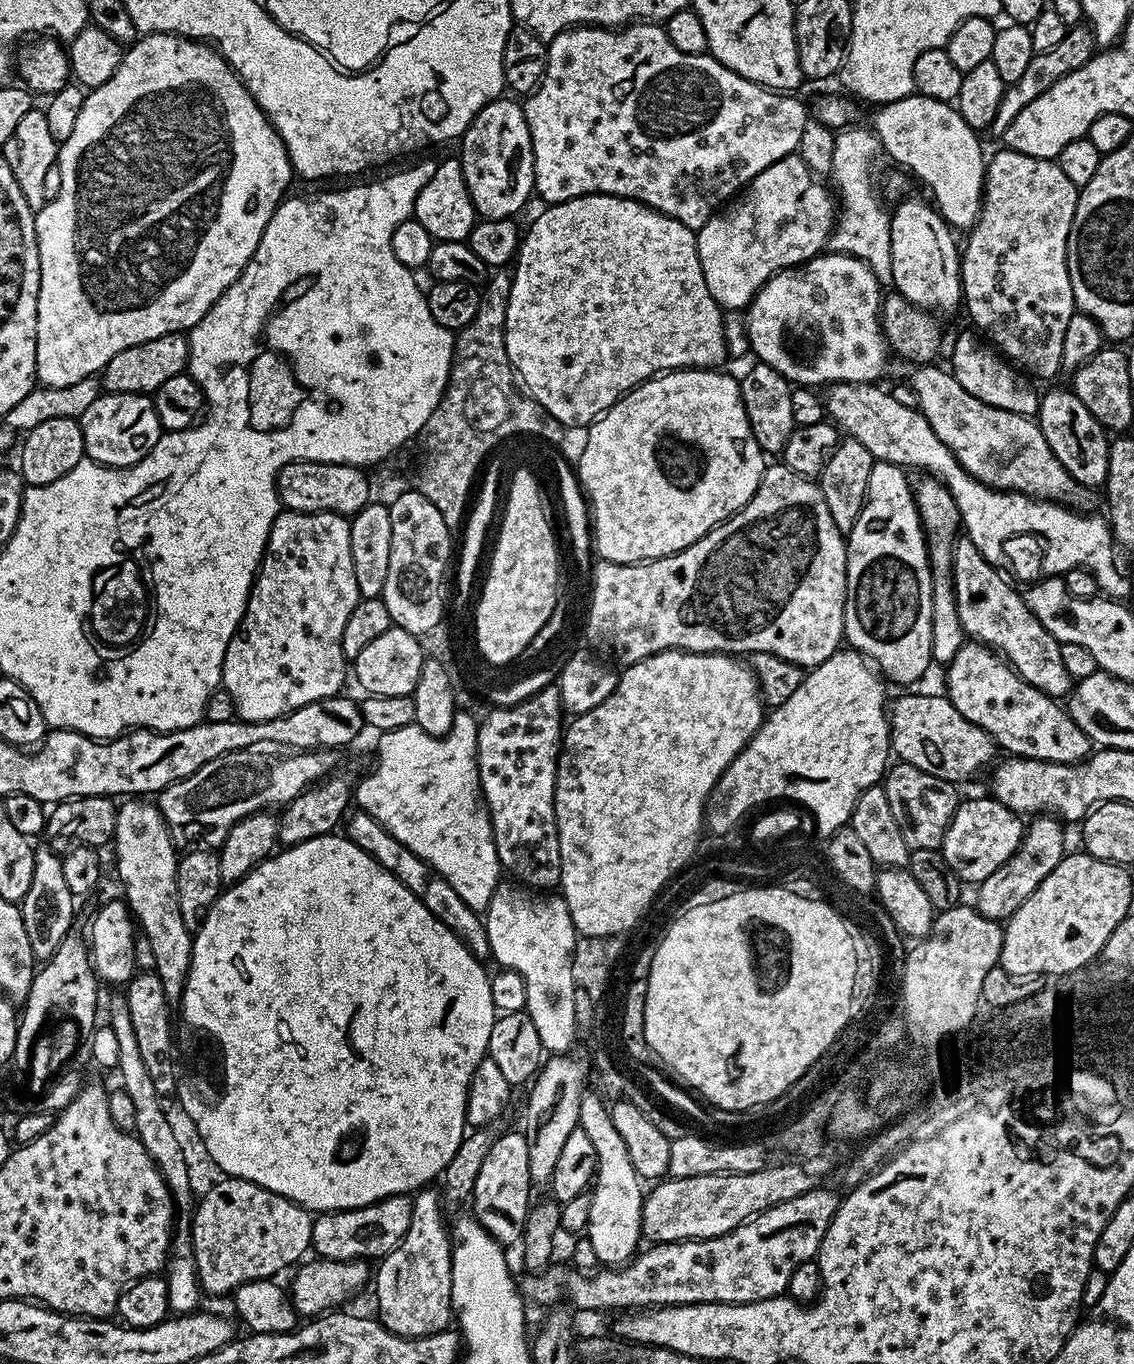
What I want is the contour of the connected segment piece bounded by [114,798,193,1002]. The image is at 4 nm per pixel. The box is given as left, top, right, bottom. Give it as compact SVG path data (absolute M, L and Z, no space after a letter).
M128 798L116 809L116 831L114 845L116 844L116 872L124 883L123 899L132 913L139 931L150 942L151 951L155 959L155 973L162 982L162 990L169 1002L179 1001L184 995L184 983L188 977L190 958L192 957L193 933L182 922L182 914L178 910L176 897L176 862L178 849L172 843L172 835L168 833L168 823L162 818L159 807L155 803L147 804L144 798Z

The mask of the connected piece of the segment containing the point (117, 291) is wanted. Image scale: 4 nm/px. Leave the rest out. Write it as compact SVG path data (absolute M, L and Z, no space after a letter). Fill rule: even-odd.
M149 32L141 35L136 43L125 51L122 62L118 70L114 70L114 78L110 82L102 82L102 86L91 89L85 95L82 111L78 113L78 122L74 122L74 130L70 133L70 138L62 141L58 148L58 176L60 172L60 189L55 189L54 195L45 203L36 217L36 241L38 242L38 254L40 255L40 289L38 290L38 318L36 319L36 378L42 385L48 388L68 388L71 384L76 384L79 380L84 380L87 376L103 373L104 367L122 350L130 346L138 346L142 342L150 342L154 338L162 338L171 332L184 332L190 330L196 323L205 316L214 306L214 302L220 297L234 281L240 277L242 270L250 262L270 218L276 213L276 208L280 201L285 199L289 191L288 183L294 180L292 163L288 157L286 146L282 138L276 133L268 116L257 106L256 100L248 93L246 86L236 76L234 69L225 62L224 57L212 47L211 43L192 40L188 36L182 36L174 32Z

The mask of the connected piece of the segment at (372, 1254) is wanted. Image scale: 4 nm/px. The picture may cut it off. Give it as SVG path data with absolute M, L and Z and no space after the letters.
M388 1196L376 1204L368 1204L365 1208L342 1208L339 1212L321 1212L312 1222L311 1251L321 1260L363 1260L376 1262L390 1254L402 1242L406 1230L410 1230L410 1214L412 1213L412 1196Z

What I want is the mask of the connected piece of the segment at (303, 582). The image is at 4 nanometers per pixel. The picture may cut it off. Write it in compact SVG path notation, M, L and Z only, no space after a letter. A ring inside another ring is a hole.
M281 511L268 535L268 544L264 548L264 558L260 562L256 579L252 582L252 590L248 594L248 604L244 608L244 617L240 620L240 626L236 629L236 635L228 643L228 649L224 655L224 675L222 688L230 694L234 705L234 712L239 719L250 722L262 722L273 720L279 716L287 716L289 712L298 710L310 702L325 700L337 695L344 684L344 651L340 645L342 630L346 626L346 618L354 610L354 606L361 599L358 590L358 578L354 578L354 558L350 554L350 523L345 517L333 512L289 512Z

